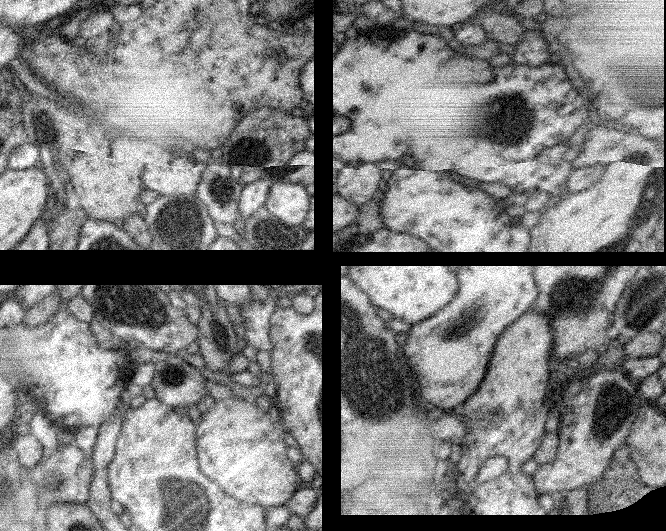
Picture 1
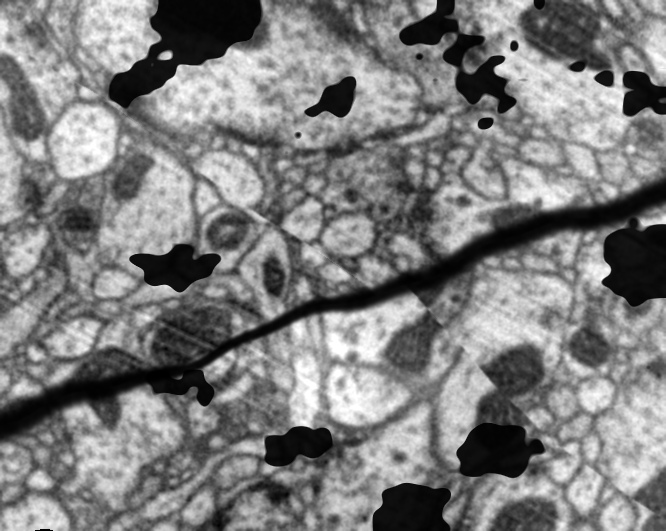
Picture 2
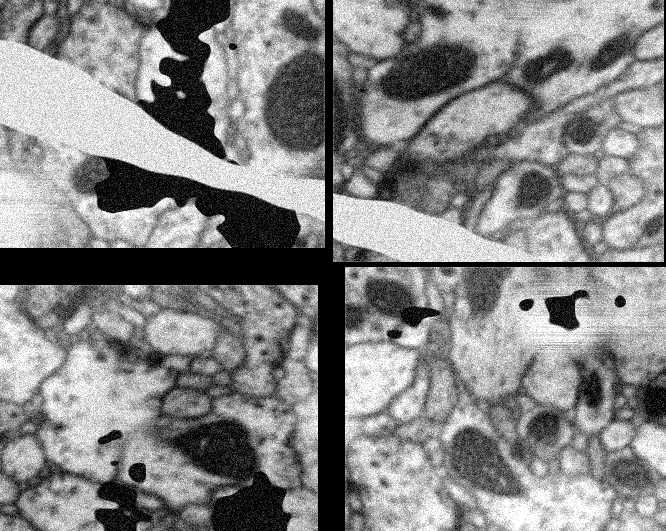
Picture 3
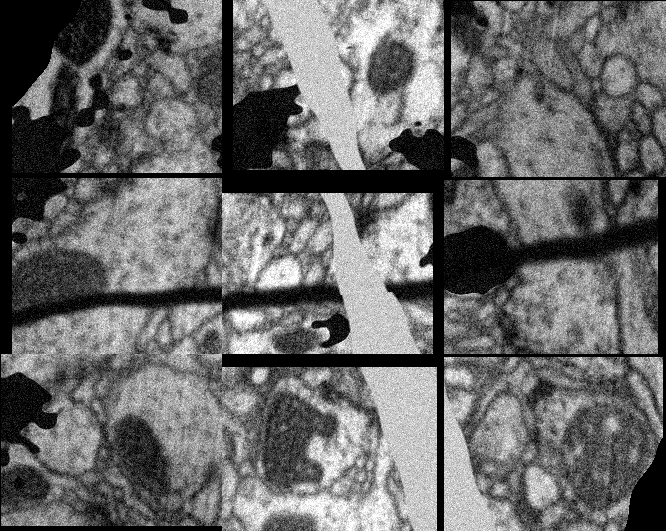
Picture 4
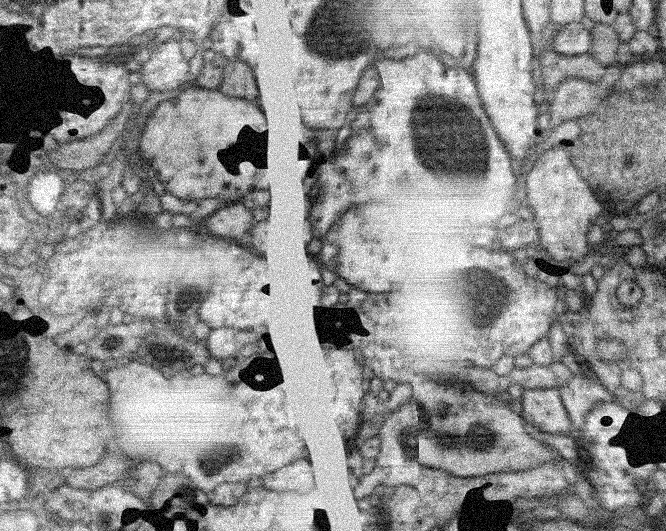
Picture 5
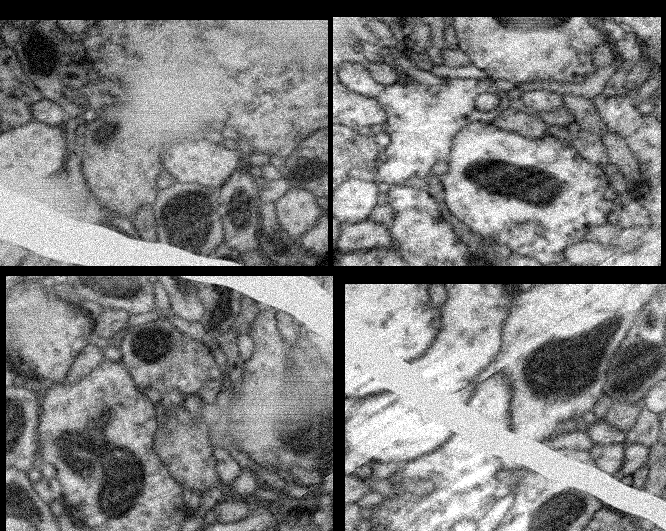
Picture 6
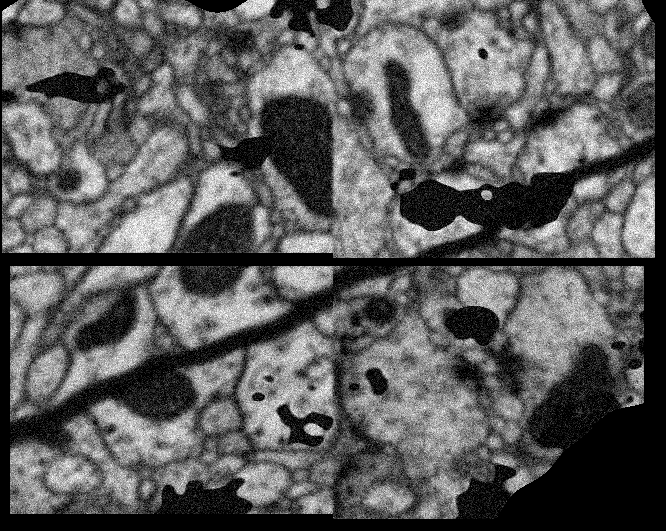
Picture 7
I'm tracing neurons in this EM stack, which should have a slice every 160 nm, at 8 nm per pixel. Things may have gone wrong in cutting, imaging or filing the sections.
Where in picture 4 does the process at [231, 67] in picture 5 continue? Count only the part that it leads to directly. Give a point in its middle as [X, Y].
[331, 2]

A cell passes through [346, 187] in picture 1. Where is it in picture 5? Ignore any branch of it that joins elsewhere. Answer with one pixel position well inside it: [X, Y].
[232, 221]

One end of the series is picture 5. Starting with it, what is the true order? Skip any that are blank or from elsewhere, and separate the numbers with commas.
5, 7, 3, 1, 6, 2, 4

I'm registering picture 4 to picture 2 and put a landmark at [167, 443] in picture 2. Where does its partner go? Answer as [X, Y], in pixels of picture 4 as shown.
[399, 504]

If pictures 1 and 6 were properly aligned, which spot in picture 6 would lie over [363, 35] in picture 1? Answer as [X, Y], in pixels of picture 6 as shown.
[422, 72]

